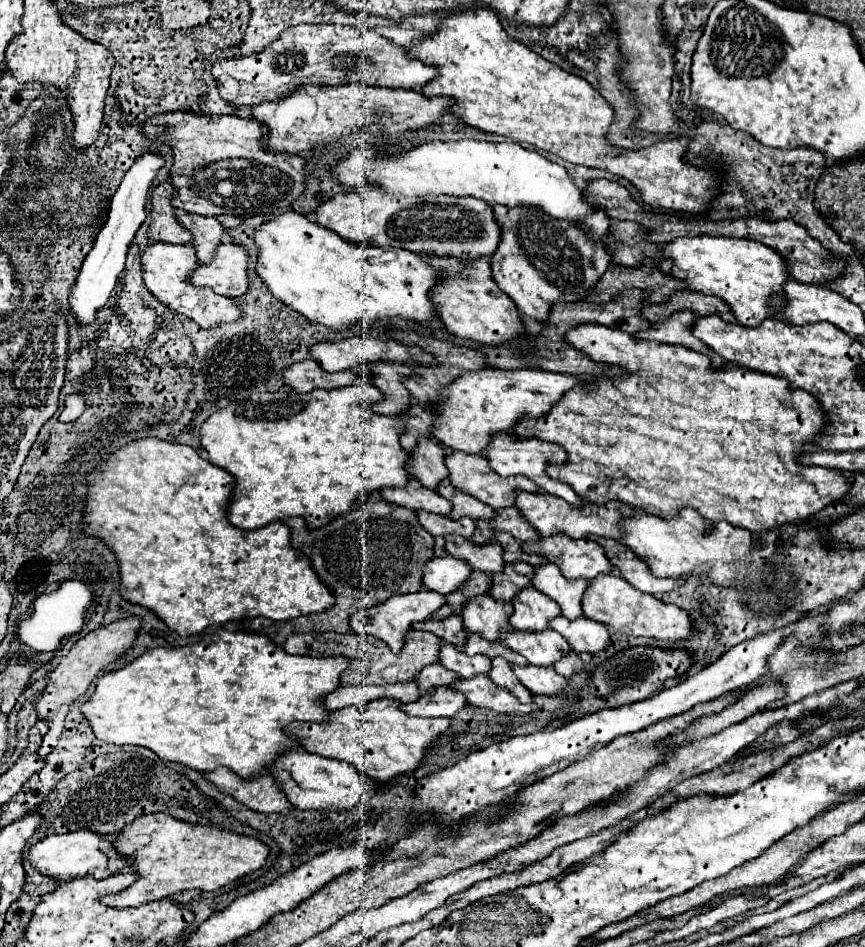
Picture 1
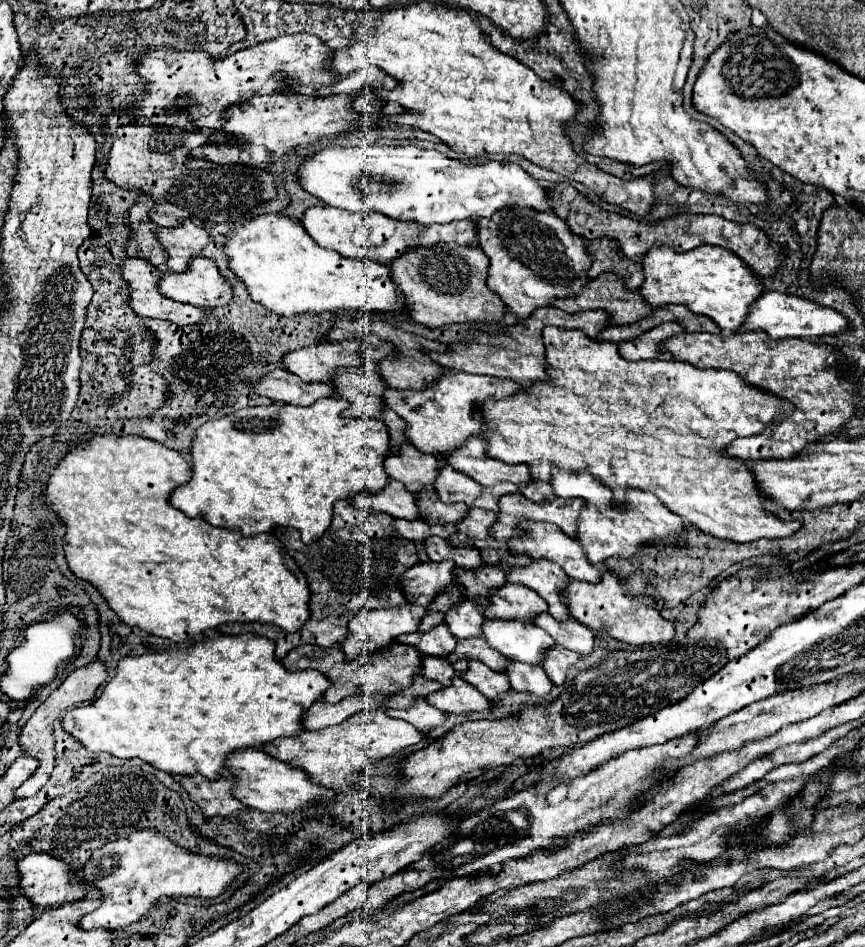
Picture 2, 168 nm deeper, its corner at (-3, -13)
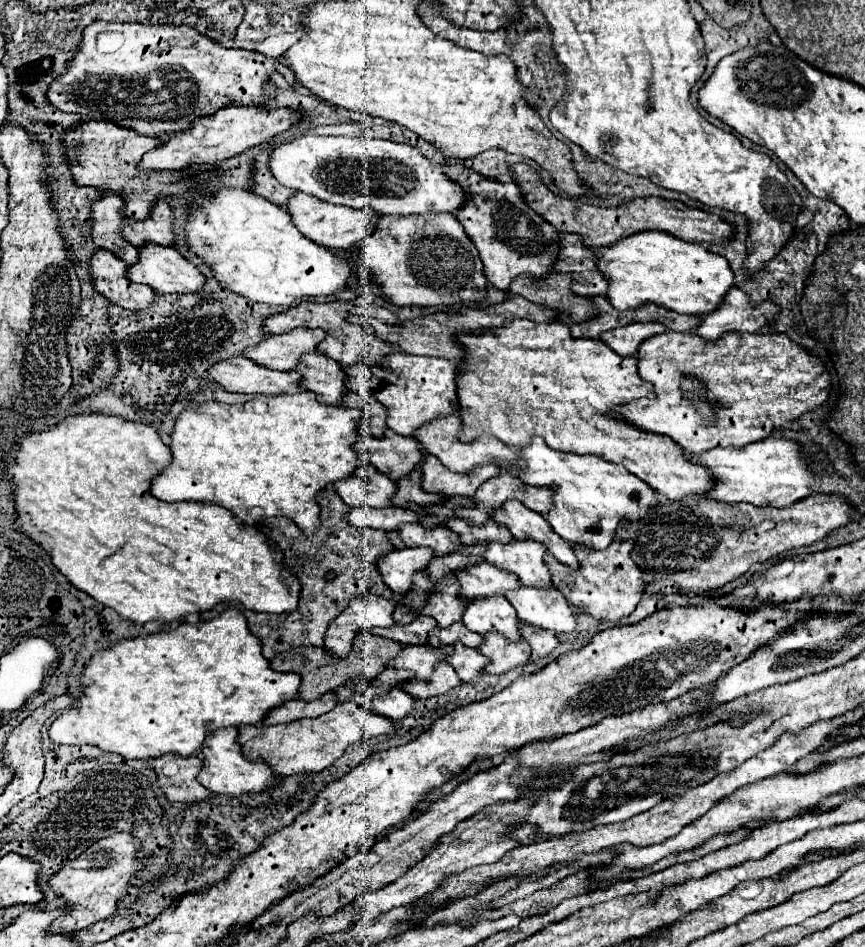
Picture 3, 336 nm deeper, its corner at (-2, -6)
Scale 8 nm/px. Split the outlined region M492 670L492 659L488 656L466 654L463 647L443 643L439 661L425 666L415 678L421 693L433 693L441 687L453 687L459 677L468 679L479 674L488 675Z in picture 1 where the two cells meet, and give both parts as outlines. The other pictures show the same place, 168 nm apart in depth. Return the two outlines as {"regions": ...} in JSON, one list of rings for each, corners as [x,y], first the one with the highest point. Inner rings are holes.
{"regions":[[[[443,643],[439,657],[440,665],[457,673],[459,677],[468,679],[479,674],[488,675],[492,670],[492,659],[488,656],[473,656],[466,654],[463,647]]],[[[440,662],[434,665],[425,666],[415,678],[419,682],[421,693],[433,693],[441,687],[453,687],[453,683],[459,680],[459,675],[448,670]]]]}

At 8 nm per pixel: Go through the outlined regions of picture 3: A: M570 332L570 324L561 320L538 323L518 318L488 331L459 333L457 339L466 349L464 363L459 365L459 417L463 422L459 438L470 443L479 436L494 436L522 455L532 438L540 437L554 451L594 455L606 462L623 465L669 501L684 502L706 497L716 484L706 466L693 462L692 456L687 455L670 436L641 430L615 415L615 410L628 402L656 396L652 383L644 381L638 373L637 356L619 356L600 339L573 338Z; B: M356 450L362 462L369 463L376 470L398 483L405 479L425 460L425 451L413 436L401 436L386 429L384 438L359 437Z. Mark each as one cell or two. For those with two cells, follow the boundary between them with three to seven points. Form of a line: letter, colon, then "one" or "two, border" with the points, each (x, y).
A: one
B: one

